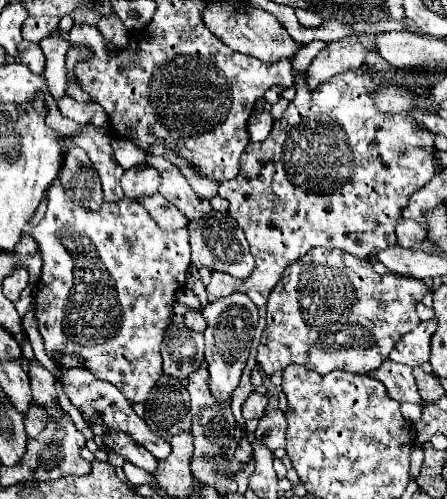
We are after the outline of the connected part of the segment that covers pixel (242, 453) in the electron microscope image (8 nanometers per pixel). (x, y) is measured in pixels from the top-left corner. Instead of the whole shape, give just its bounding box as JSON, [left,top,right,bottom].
[236,430,252,464]

